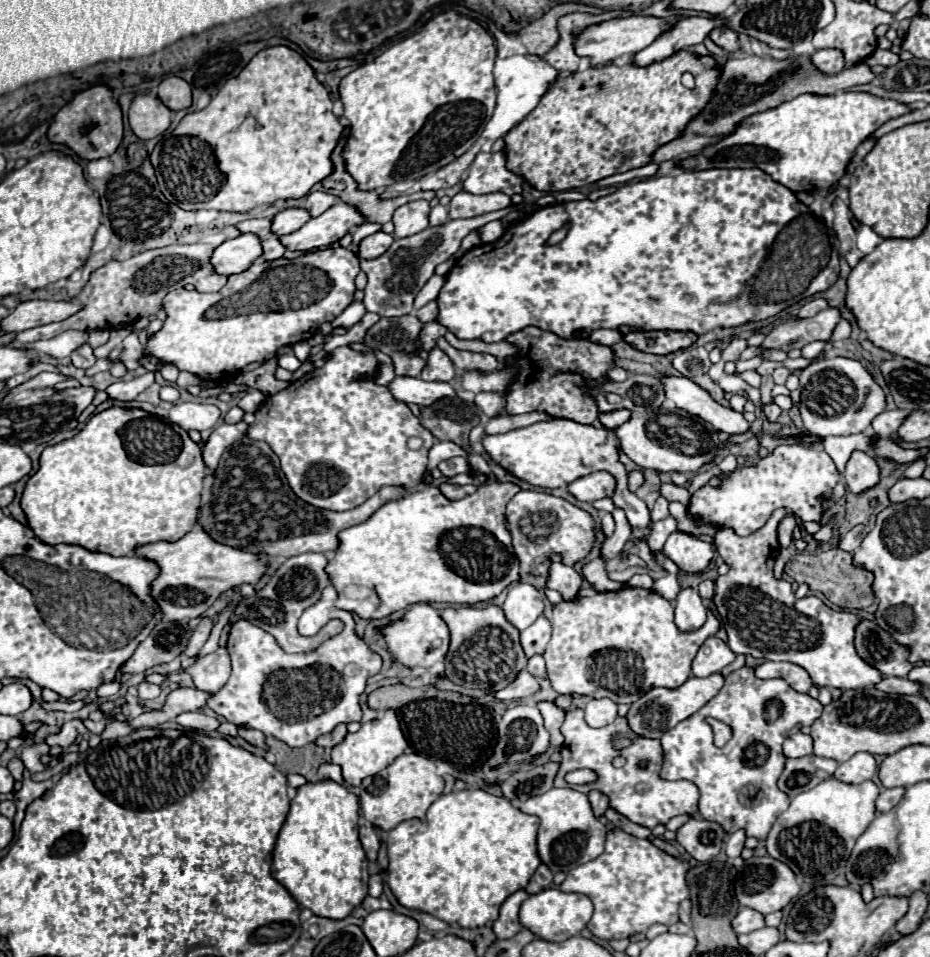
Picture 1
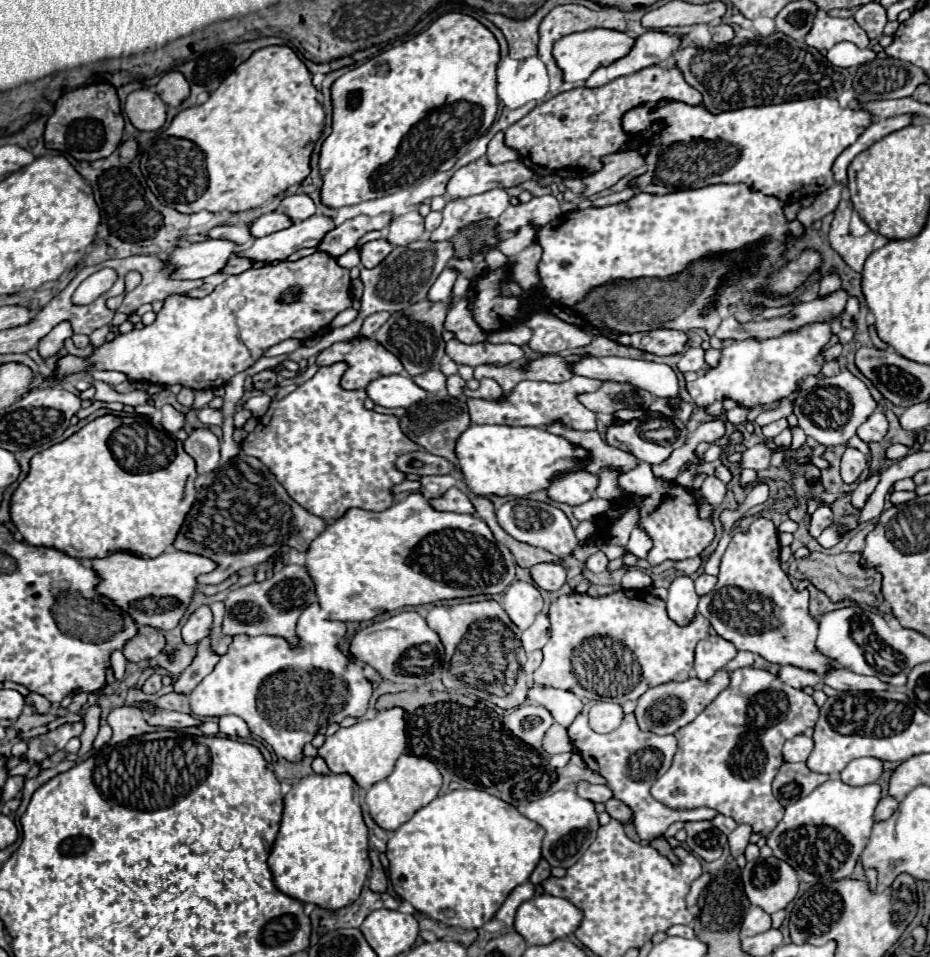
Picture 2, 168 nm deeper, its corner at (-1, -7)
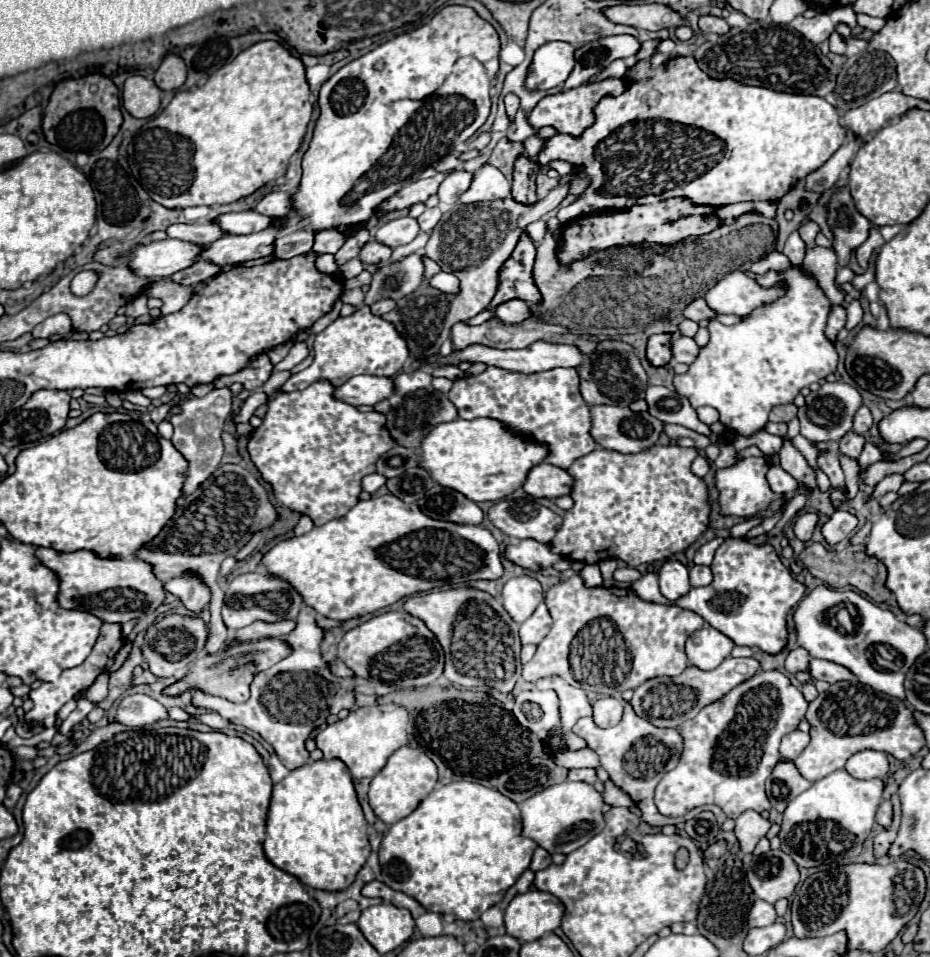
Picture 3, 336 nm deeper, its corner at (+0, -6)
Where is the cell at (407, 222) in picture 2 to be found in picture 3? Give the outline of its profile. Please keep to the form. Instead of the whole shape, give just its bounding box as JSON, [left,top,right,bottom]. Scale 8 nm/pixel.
[374,216,418,248]

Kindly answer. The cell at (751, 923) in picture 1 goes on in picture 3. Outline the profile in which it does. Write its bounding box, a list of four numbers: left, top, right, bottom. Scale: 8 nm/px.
[748,900,776,928]

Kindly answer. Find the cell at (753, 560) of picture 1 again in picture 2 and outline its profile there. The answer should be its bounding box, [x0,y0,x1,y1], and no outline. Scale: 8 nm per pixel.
[699,517,837,677]

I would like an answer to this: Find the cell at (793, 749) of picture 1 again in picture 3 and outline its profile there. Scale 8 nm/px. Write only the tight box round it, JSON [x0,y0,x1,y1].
[780,730,810,760]

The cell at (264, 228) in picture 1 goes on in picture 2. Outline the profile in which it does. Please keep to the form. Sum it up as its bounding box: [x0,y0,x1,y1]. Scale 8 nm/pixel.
[207,225,255,245]

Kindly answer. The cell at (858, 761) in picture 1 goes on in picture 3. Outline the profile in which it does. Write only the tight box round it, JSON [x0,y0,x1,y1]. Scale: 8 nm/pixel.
[846,750,888,780]

